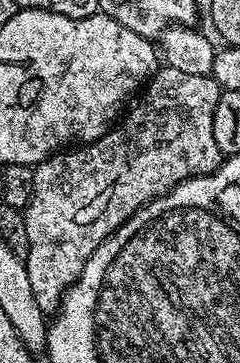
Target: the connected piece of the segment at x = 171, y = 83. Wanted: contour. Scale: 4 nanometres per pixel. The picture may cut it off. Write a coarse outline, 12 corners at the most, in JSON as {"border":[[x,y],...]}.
{"border":[[162,65],[95,142],[37,163],[31,292],[56,315],[136,210],[212,174],[210,75]]}

